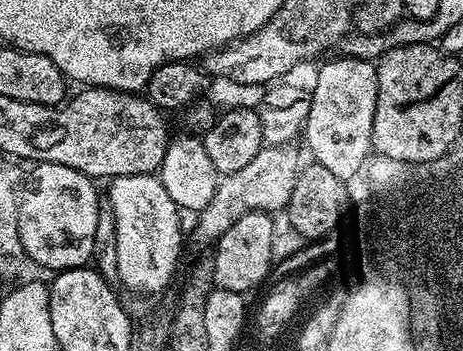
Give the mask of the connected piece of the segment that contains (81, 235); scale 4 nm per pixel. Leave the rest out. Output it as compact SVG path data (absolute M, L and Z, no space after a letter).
M39 163L28 168L23 185L23 193L19 201L19 241L23 241L26 260L31 264L38 263L41 267L46 267L49 273L66 271L72 267L86 266L93 258L93 246L95 245L95 225L99 225L99 209L103 206L102 200L97 200L98 184L89 176L79 173L75 169L67 169L67 165L55 165L54 163Z

